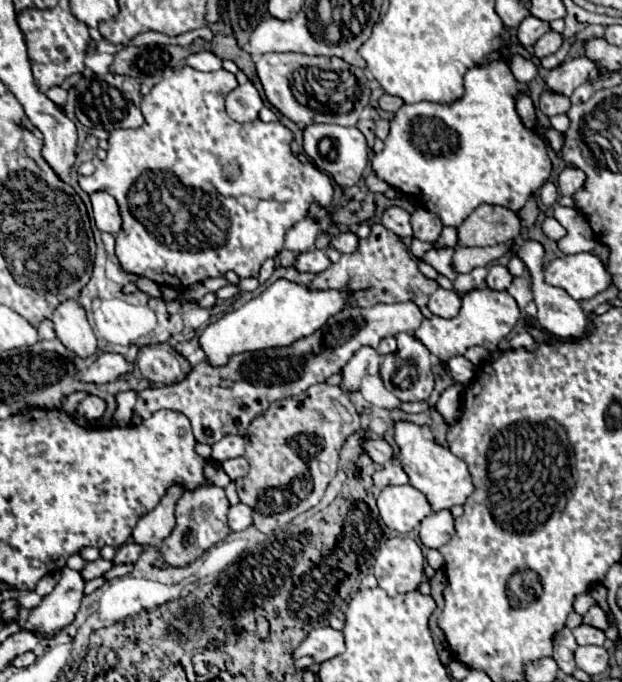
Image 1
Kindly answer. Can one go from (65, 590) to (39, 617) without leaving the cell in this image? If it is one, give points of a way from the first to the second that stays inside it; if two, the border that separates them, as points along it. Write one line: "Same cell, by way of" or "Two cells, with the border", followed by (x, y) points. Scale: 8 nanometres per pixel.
Same cell, by way of (49, 602)

